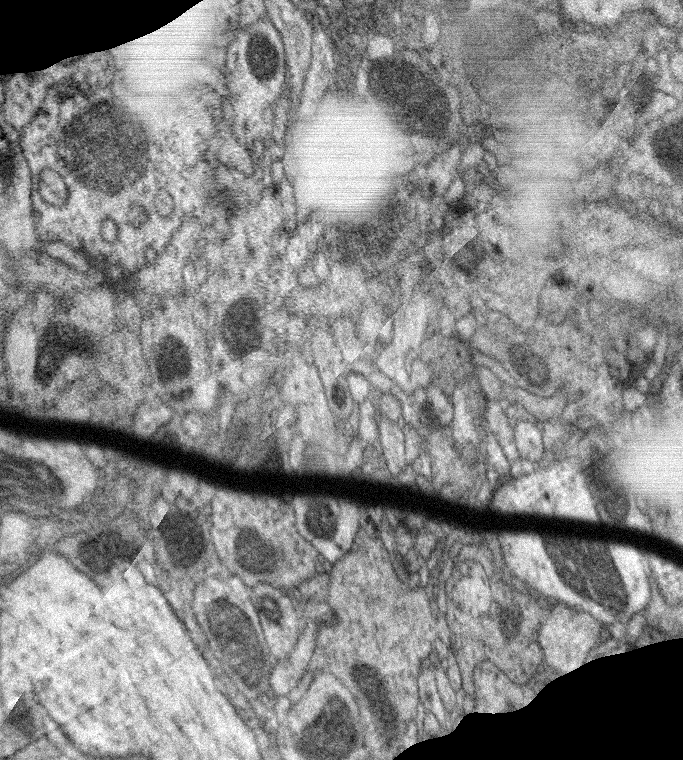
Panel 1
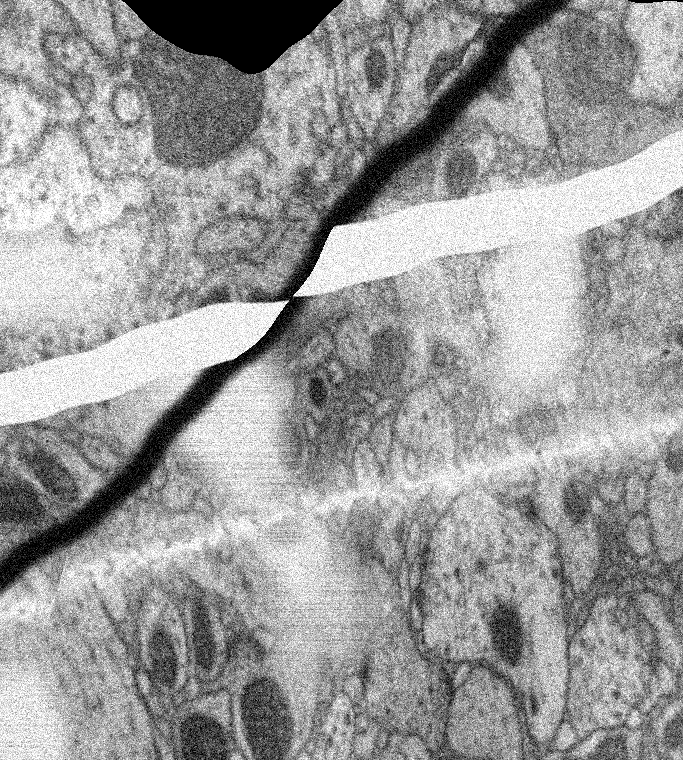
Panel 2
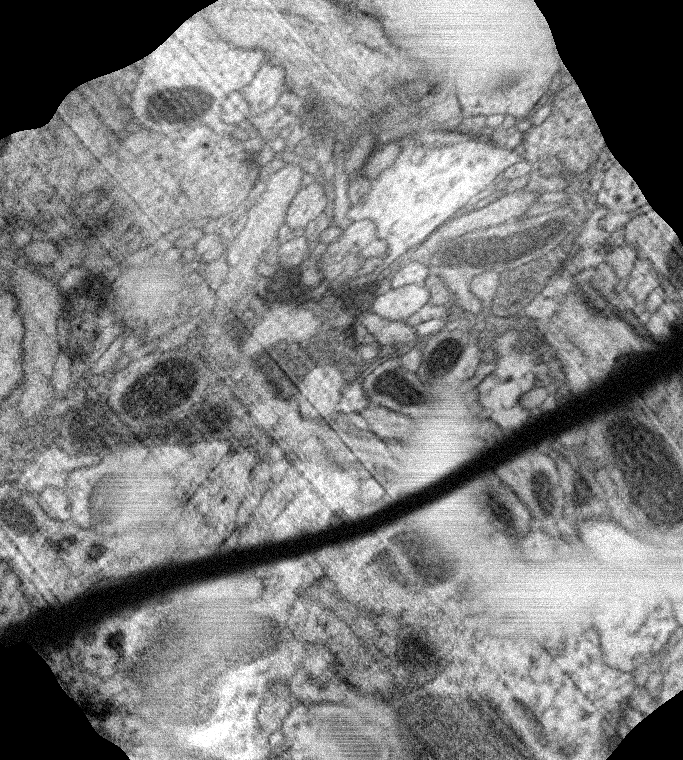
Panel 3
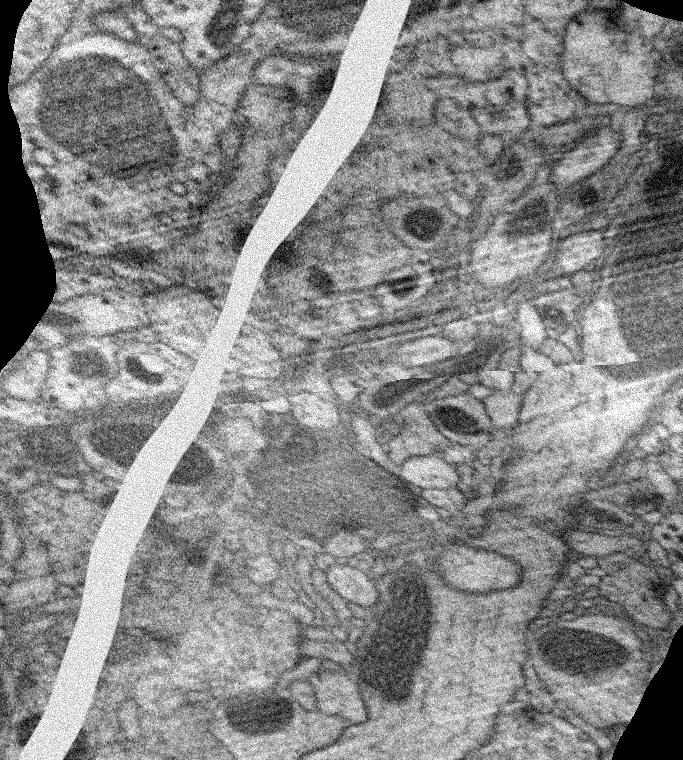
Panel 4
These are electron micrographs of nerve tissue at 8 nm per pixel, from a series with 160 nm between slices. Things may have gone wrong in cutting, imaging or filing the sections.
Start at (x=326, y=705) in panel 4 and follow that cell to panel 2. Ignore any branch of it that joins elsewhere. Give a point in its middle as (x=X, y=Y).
(x=638, y=536)

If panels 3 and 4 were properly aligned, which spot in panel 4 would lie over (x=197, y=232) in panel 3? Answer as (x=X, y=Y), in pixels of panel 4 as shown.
(x=245, y=589)

